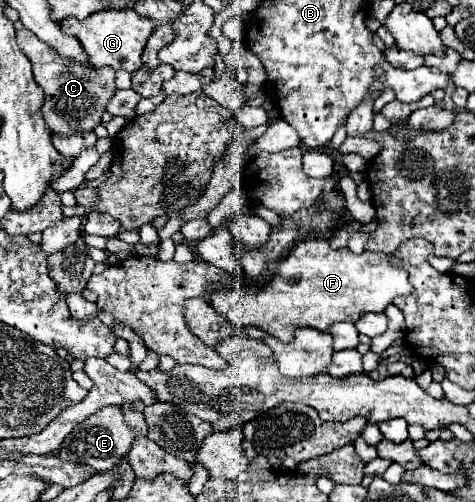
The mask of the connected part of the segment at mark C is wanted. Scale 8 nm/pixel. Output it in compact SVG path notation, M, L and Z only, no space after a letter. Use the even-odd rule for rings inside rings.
M29 29L17 31L17 43L33 63L33 75L37 85L43 87L45 103L41 107L41 115L51 135L71 135L73 131L81 131L81 133L93 131L101 123L101 117L105 113L109 99L117 93L115 69L81 67L69 59L61 59L61 55L53 51L53 47L41 43L41 39L37 39L37 35L33 35Z

